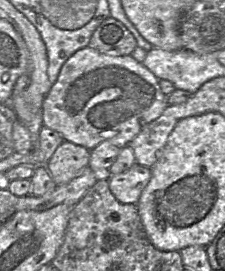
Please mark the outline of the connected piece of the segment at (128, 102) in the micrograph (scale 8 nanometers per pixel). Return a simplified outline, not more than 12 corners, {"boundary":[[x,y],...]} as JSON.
{"boundary":[[131,55],[62,65],[43,125],[92,150],[127,146],[169,106]]}

